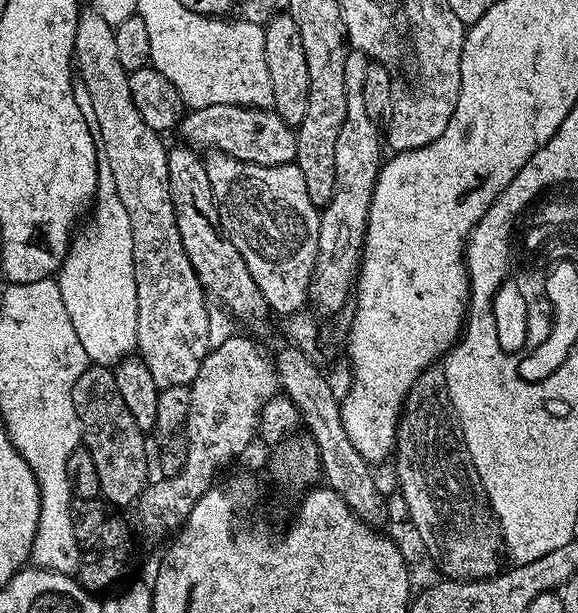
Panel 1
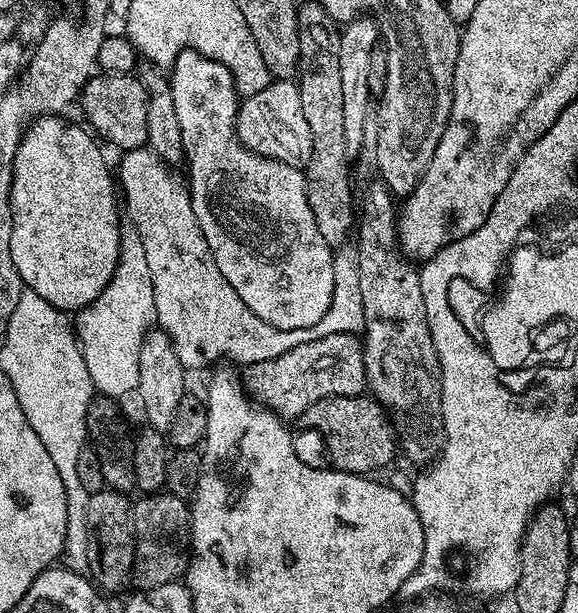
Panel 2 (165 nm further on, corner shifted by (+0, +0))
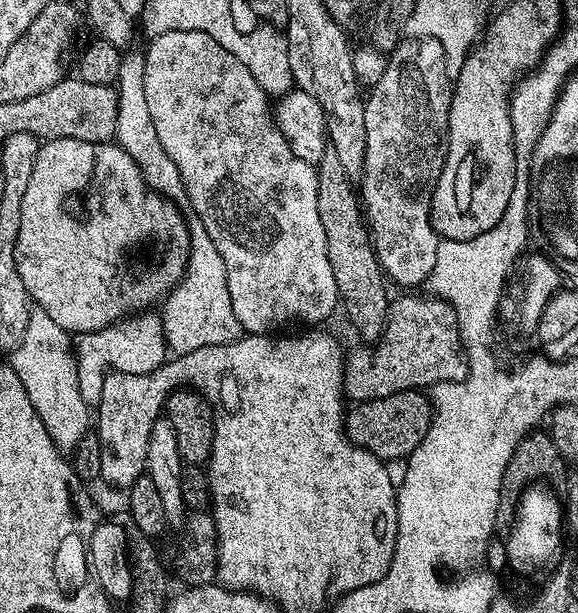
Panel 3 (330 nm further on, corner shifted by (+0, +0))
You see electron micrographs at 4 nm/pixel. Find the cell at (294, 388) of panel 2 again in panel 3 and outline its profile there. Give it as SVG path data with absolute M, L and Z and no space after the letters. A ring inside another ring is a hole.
M400 294L400 296L391 301L388 306L388 320L384 323L384 332L380 335L380 339L368 346L360 346L364 348L356 348L347 353L346 363L344 366L344 392L347 399L352 402L359 402L361 400L377 400L378 398L386 398L390 394L398 394L399 392L411 392L413 390L428 390L434 384L441 384L442 382L458 382L464 380L468 376L468 353L464 350L464 343L460 337L458 330L458 318L456 312L445 300L438 300L435 296L428 294L424 296L416 296L420 294Z

